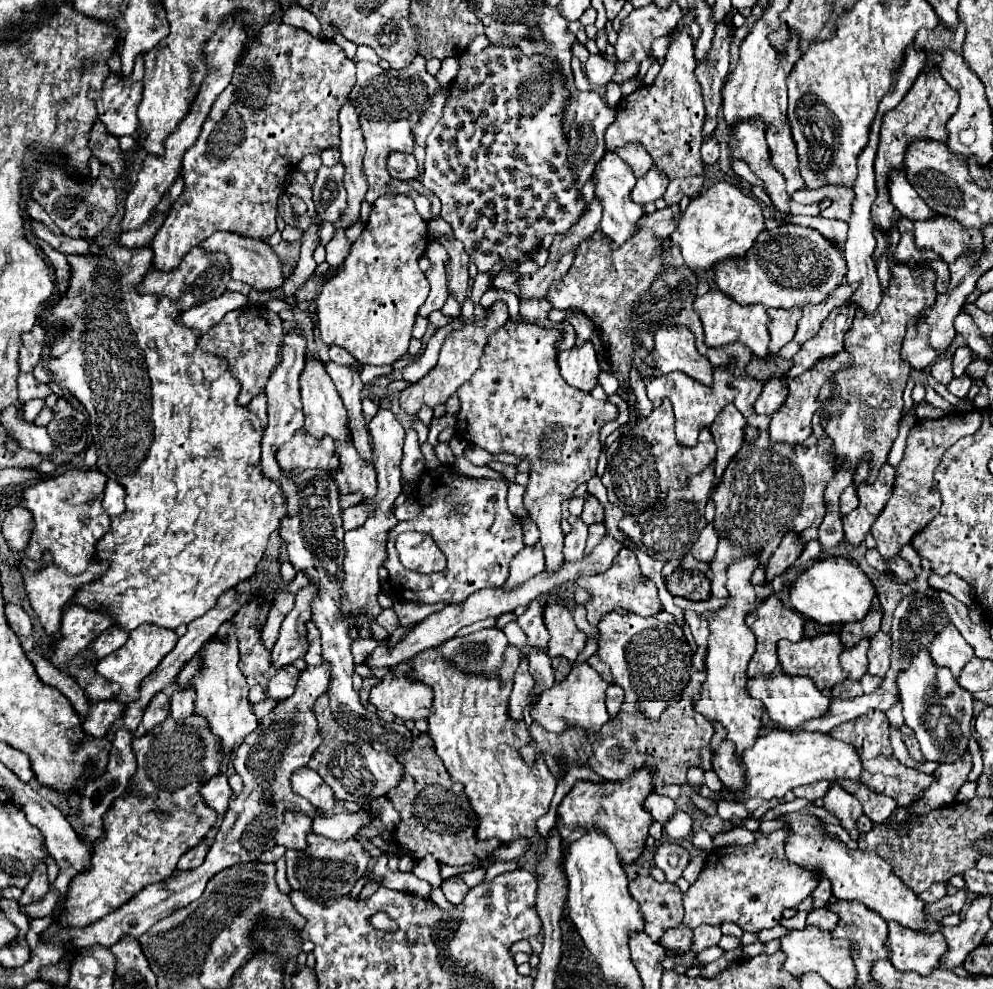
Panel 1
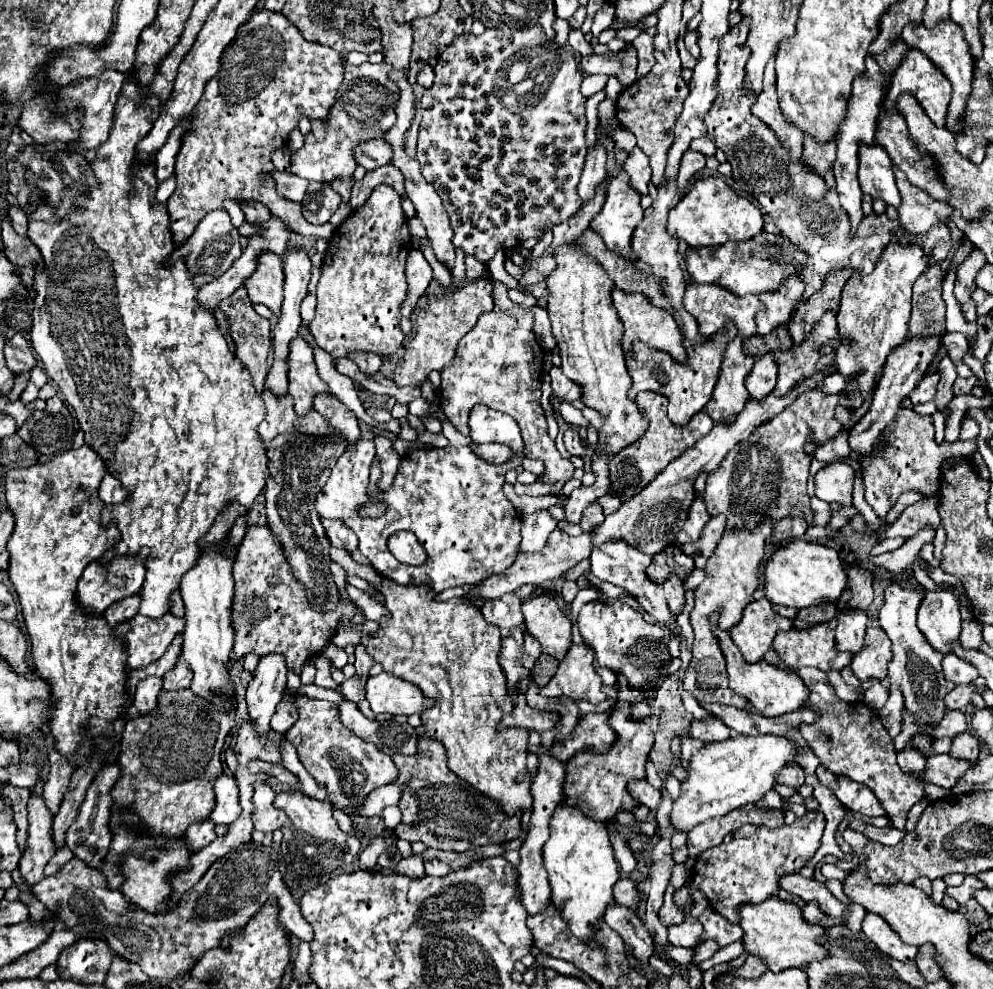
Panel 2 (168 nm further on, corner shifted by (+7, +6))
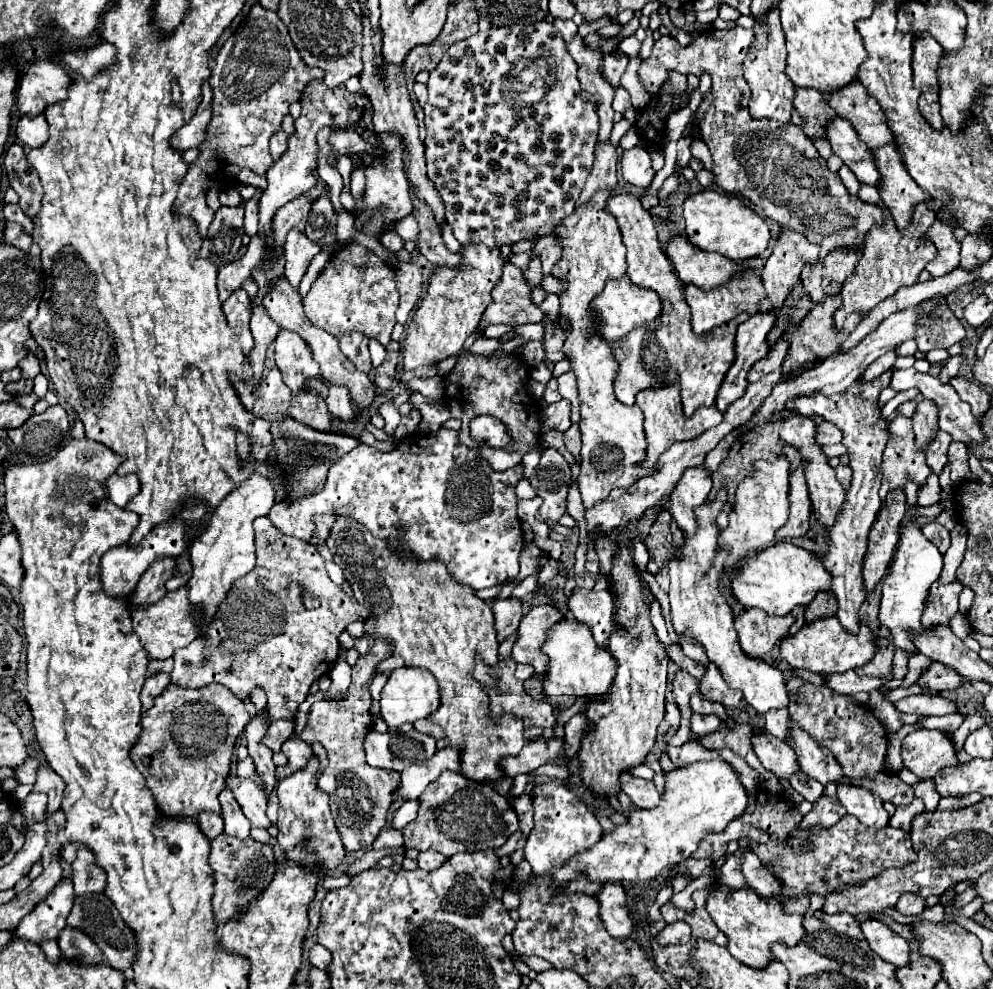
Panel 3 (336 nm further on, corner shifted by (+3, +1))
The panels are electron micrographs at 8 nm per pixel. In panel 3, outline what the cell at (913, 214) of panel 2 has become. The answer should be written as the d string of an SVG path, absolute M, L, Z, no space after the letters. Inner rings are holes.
M882 146L872 150L876 154L876 166L882 174L878 192L882 202L888 206L896 226L906 230L912 222L914 208L920 202L928 202L928 194L908 174L894 146Z

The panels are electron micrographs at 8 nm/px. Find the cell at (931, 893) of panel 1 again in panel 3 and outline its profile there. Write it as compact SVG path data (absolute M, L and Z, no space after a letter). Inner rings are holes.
M908 892L896 902L896 908L898 908L898 912L904 912L904 914L922 914L926 908L926 900L918 894Z

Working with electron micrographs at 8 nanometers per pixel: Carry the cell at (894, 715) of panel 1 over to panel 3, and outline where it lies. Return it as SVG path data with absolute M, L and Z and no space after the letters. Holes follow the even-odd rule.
M898 650L896 656L894 656L894 662L892 662L892 678L894 680L904 680L906 672L908 672L908 658L902 650Z

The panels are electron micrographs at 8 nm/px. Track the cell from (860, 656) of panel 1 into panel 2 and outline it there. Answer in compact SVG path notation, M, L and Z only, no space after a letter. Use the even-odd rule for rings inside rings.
M842 609L836 615L838 627L836 627L836 649L838 651L850 651L858 653L864 645L866 635L866 613L854 611L854 609Z

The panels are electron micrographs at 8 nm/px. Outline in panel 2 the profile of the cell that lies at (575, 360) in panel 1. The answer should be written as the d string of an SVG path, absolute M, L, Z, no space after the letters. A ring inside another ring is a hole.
M552 367L550 369L550 377L552 377L552 389L554 395L562 401L562 403L572 403L574 399L580 397L580 385L576 385L574 381L570 381L560 367Z

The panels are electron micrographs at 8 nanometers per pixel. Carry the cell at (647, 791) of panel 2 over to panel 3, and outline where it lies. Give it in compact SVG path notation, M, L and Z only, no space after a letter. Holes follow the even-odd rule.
M628 772L622 774L620 782L622 782L622 792L630 796L630 800L634 802L636 808L650 810L650 808L654 808L660 802L660 794L656 792L654 782L636 778L636 776L628 774Z

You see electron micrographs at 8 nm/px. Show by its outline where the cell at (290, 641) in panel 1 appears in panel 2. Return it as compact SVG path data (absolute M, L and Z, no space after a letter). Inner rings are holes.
M262 657L252 683L246 689L248 715L256 723L256 733L270 733L270 717L286 691L286 665L284 657Z

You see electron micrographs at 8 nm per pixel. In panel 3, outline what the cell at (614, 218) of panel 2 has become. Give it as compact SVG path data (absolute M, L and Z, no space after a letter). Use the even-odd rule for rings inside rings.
M628 192L616 194L608 200L604 210L610 212L620 226L626 246L626 264L628 264L626 274L630 282L642 288L656 290L664 306L664 316L660 316L656 322L640 326L640 330L634 330L634 334L628 334L628 338L620 338L620 342L612 344L614 358L620 364L618 378L614 382L614 394L622 404L632 406L634 396L640 390L670 386L674 382L680 382L684 414L688 414L690 418L696 412L696 408L714 406L720 382L724 380L728 366L732 366L732 338L736 336L738 326L748 320L748 314L736 316L734 320L712 330L712 334L704 338L696 336L690 326L690 310L682 296L676 270L670 264L664 250L660 248L652 216L642 208L638 196Z

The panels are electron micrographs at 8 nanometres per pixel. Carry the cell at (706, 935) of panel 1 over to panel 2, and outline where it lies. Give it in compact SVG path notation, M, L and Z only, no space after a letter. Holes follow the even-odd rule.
M686 913L686 919L680 925L668 929L668 941L672 945L676 945L676 947L692 947L692 945L696 945L700 935L702 935L702 925L690 913Z

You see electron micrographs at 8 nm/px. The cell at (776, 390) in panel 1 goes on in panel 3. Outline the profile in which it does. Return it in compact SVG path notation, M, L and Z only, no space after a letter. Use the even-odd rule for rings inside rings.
M782 338L770 348L770 352L760 362L756 362L756 366L752 366L752 370L748 372L748 382L758 382L762 376L770 374L772 370L780 370L784 364L786 352L788 352L788 342Z

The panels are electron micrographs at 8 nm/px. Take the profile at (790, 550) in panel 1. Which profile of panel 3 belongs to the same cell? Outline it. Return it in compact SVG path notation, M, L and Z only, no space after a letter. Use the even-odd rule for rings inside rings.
M796 468L790 474L790 518L786 528L792 530L790 538L804 536L808 532L808 514L810 514L810 498L808 486L804 482L804 468Z

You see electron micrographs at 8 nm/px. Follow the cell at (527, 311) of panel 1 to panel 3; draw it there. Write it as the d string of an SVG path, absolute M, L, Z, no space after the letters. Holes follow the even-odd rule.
M550 234L550 236L540 238L532 248L532 256L542 262L542 274L548 276L560 260L560 248L556 246L556 236Z

